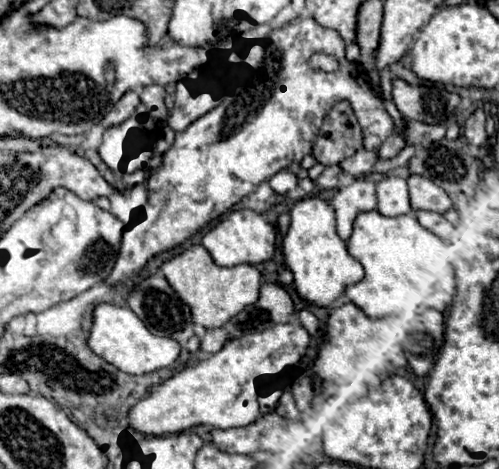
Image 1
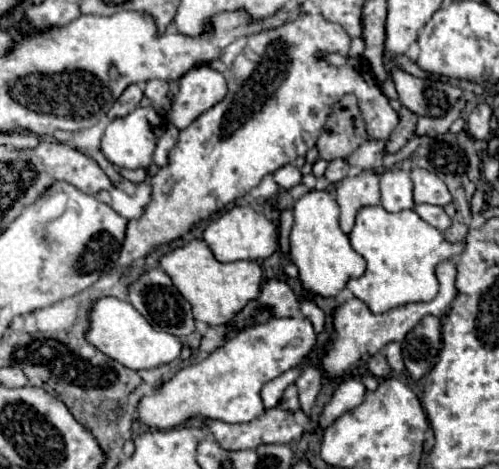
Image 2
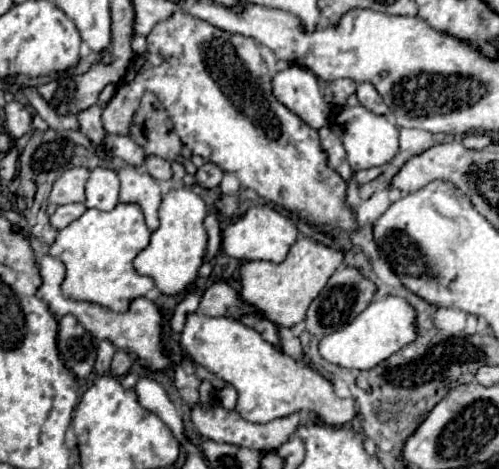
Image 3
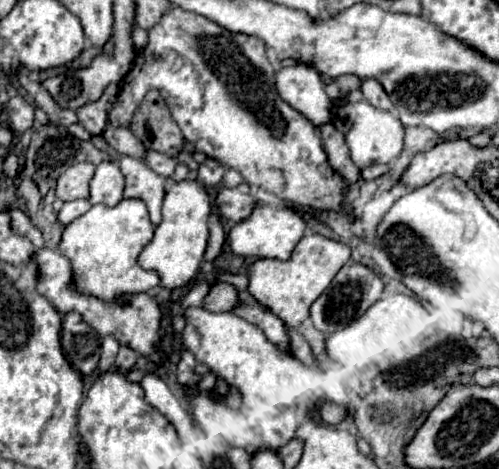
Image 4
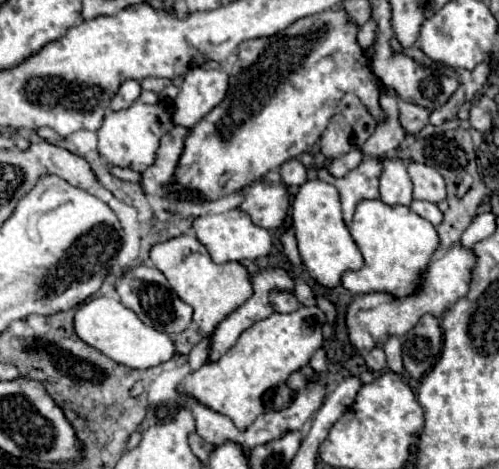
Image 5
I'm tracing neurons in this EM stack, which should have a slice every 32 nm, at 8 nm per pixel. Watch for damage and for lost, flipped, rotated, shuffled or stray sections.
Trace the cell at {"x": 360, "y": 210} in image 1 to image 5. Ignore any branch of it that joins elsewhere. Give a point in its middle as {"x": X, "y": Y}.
{"x": 362, "y": 184}

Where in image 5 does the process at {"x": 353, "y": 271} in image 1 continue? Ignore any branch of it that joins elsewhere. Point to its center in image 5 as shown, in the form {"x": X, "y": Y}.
{"x": 326, "y": 247}

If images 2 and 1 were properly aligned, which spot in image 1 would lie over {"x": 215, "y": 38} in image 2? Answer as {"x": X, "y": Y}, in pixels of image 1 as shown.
{"x": 212, "y": 43}

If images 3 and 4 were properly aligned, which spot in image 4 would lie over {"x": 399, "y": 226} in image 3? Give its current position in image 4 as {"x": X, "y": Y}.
{"x": 403, "y": 223}

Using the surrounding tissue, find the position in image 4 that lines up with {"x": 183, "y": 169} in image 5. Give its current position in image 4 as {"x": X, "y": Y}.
{"x": 319, "y": 166}

